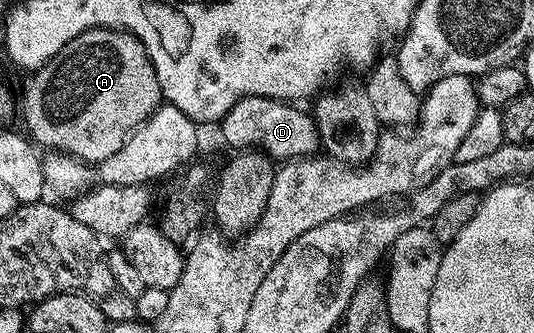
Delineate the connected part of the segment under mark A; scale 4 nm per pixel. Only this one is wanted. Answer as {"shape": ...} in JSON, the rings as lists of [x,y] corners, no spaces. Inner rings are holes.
{"shape":[[[89,30],[76,36],[76,40],[64,44],[56,56],[49,58],[39,70],[33,71],[29,78],[30,83],[22,94],[25,133],[39,147],[47,146],[47,151],[77,158],[87,164],[103,162],[112,156],[112,152],[120,152],[130,135],[143,126],[164,102],[160,80],[144,44],[125,30]]]}

